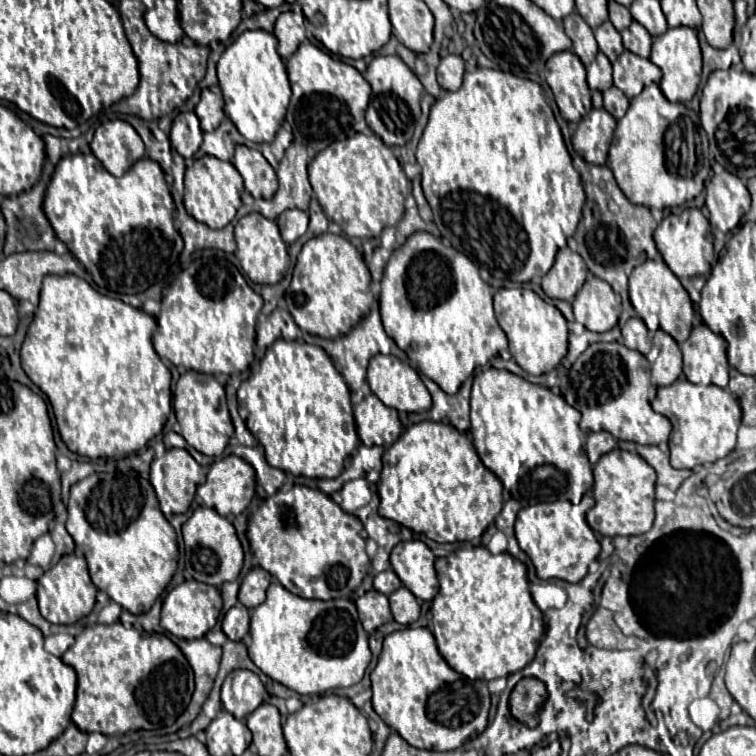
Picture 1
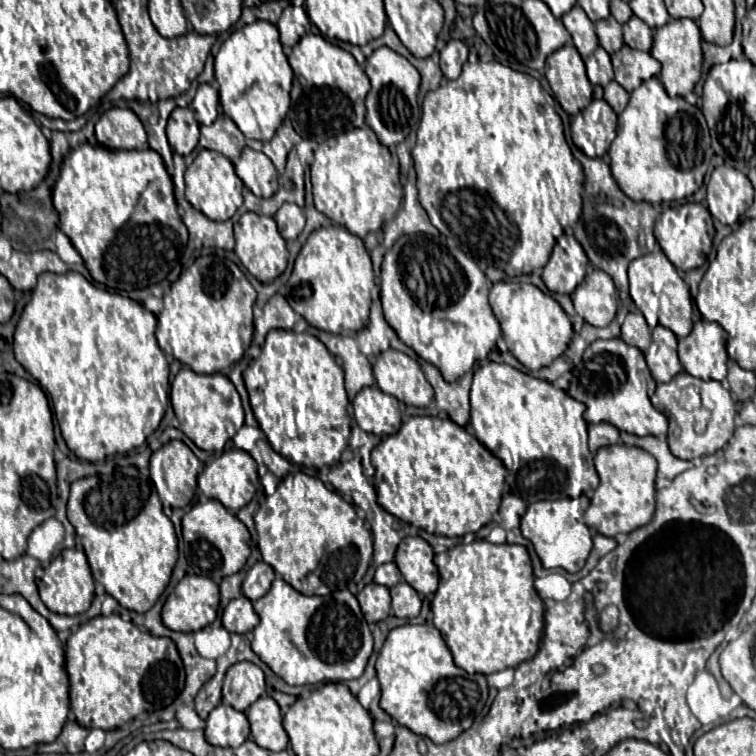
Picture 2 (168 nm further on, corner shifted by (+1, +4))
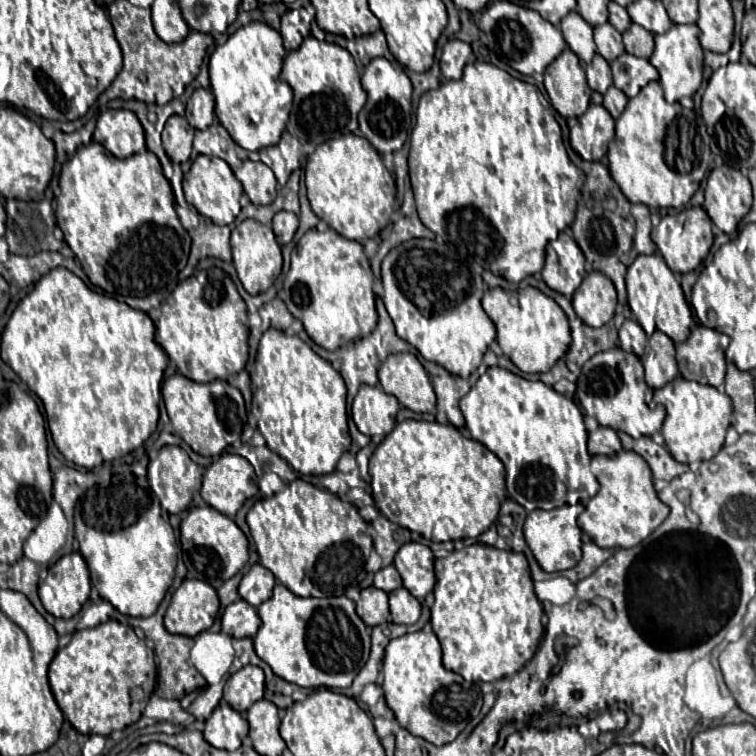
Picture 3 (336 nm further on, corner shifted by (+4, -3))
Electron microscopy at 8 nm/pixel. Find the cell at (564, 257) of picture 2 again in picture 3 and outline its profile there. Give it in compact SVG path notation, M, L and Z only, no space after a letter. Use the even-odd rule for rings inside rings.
M565 231L547 245L545 267L541 271L543 281L549 289L571 299L575 289L581 285L585 275L585 257L579 245Z

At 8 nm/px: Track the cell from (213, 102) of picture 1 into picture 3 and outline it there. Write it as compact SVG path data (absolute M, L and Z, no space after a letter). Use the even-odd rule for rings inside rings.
M195 89L186 103L185 118L196 130L205 130L215 119L215 97L207 89Z

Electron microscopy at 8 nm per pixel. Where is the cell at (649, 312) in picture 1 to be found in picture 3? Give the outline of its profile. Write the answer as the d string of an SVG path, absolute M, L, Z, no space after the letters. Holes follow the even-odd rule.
M659 253L639 255L627 269L625 276L628 305L643 327L643 331L651 337L656 330L669 335L675 343L681 343L689 337L689 327L693 323L690 304L683 297L681 285L674 273L667 267L665 259Z

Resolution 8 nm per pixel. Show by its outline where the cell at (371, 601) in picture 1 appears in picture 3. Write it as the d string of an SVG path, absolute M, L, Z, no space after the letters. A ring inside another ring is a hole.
M367 587L361 591L361 599L357 601L357 615L365 621L365 625L375 627L389 621L389 603L387 593L377 587Z

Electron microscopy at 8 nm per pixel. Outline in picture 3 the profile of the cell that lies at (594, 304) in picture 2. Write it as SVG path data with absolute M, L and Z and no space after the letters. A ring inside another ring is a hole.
M591 271L573 295L573 309L577 317L589 327L603 327L613 319L617 293L609 277Z

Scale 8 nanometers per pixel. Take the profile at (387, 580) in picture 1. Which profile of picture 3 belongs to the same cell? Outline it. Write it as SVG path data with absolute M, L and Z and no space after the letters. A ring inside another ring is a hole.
M393 565L389 567L383 567L375 573L375 583L373 583L377 589L381 591L393 591L393 589L399 589L401 587L401 575L397 573L397 569Z

